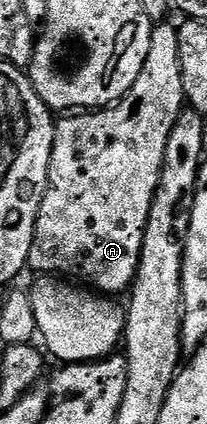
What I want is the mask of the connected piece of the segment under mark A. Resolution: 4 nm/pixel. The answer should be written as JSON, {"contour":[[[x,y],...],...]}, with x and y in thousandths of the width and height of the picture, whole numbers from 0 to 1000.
{"contour":[[[792,47],[734,68],[681,179],[662,179],[609,226],[531,250],[435,264],[343,264],[271,285],[227,450],[188,493],[159,585],[140,585],[130,616],[155,639],[169,634],[208,646],[188,651],[309,646],[324,653],[309,658],[415,670],[444,686],[502,698],[575,698],[556,693],[589,684],[599,691],[652,663],[700,528],[720,519],[720,491],[739,481],[778,387],[797,377],[797,340],[816,330],[816,311],[836,311],[836,292],[855,292],[855,274],[894,255],[865,149],[865,73],[816,54]]]}

